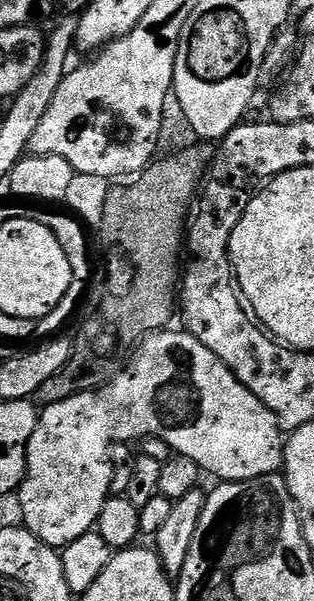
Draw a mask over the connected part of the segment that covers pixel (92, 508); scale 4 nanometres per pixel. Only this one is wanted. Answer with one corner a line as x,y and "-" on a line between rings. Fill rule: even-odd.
164,329
156,334
147,335
138,344
135,352
139,352
136,353
135,360
127,368
123,367
110,382
107,382
98,390
83,391
65,401
58,401
56,404
42,408
37,429
33,433
33,437
29,437
27,476
24,477
23,483
17,492
19,507
23,510
22,526
39,536
42,543
48,543
53,548
62,549
69,546
73,541
77,541
77,537
85,537
85,533
93,530
101,517
101,509
107,504
107,500
112,494
111,448
116,445
134,444
134,439
139,439
138,441
149,439
165,441
165,445
169,445
174,454
184,455
189,461
193,461
199,466
200,472
207,474
208,471
209,474
216,475
216,480
219,481
240,483
246,479
260,479
262,475
274,475
280,470
283,462
283,447
281,446
281,439
279,443
281,428
275,414
252,391
245,389
245,385
241,385
241,381
236,375
212,351
205,349
205,345
201,345
201,341
197,341
197,337
188,335
186,330
183,329
173,330

